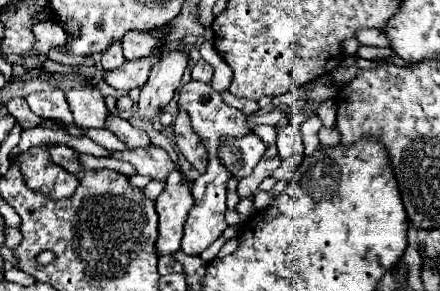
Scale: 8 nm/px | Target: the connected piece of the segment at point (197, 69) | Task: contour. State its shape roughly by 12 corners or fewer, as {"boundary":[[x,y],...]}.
{"boundary":[[199,60],[191,76],[199,82],[211,82],[213,68]]}

